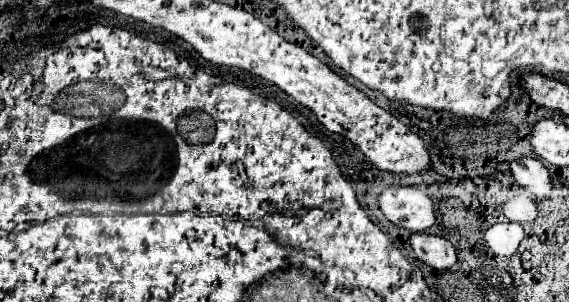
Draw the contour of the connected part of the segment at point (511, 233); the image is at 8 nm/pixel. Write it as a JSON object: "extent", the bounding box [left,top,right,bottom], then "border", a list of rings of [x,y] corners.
{"extent":[484,223,524,257],"border":[[[496,223],[484,233],[484,243],[502,257],[512,257],[524,239],[524,229],[520,223]]]}

